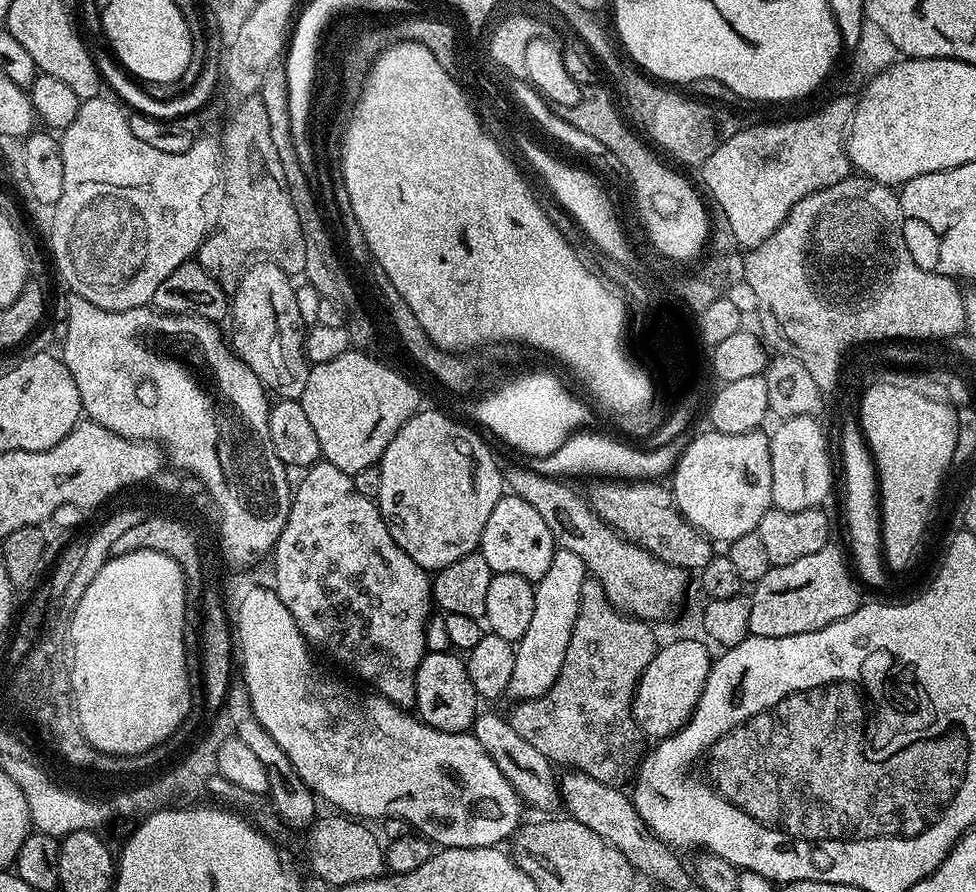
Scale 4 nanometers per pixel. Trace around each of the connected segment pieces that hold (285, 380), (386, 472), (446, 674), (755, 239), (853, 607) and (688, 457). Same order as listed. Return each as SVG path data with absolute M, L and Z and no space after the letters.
M252 262L241 271L240 281L236 283L230 296L230 320L236 325L230 332L230 344L237 356L264 383L269 393L282 400L299 400L302 390L306 390L306 378L310 367L304 356L305 329L300 328L300 300L292 289L293 281L278 265L271 262Z
M417 411L401 426L398 434L390 442L390 446L386 446L384 457L380 459L379 469L382 474L382 490L378 497L380 513L386 522L386 526L390 530L390 534L394 538L394 542L398 542L398 546L402 546L402 550L406 550L406 554L410 554L410 558L414 558L414 562L418 562L418 566L422 566L426 570L439 570L450 566L450 562L458 562L458 558L462 558L466 554L477 551L482 538L482 530L486 530L486 522L490 518L490 514L494 510L494 506L498 506L500 497L505 495L506 485L504 482L504 472L502 468L496 465L496 460L492 457L490 449L484 445L484 440L475 432L475 427L467 428L464 424L459 424L456 420L451 420L444 412L424 412Z
M455 651L428 652L416 671L414 712L434 730L468 732L478 715L478 697L468 677L468 665Z
M841 95L837 100L830 101L825 108L818 109L813 116L804 116L801 120L784 120L781 124L756 124L753 128L744 126L740 132L719 144L714 152L706 158L702 165L704 184L708 187L709 194L716 199L714 201L715 207L720 208L722 213L730 218L730 230L734 230L734 238L738 238L738 242L745 249L757 248L766 238L770 238L770 234L774 234L774 230L778 230L778 226L788 217L790 210L802 197L810 195L811 192L817 192L819 188L829 188L842 182L853 171L852 162L848 159L846 133L852 123L852 116L856 113L856 100L851 95Z
M829 542L822 550L806 554L806 558L775 565L754 585L750 592L749 633L762 638L786 638L822 630L859 610L862 603L859 587L845 549L843 552Z
M707 430L701 436L692 436L688 448L680 454L675 468L670 473L670 493L677 510L712 542L731 542L742 538L742 534L756 531L762 514L773 507L772 475L770 474L770 436L767 431L757 430L742 434L726 434Z

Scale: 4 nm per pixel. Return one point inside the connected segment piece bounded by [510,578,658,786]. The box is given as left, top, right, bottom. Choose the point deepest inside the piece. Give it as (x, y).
(584, 720)

